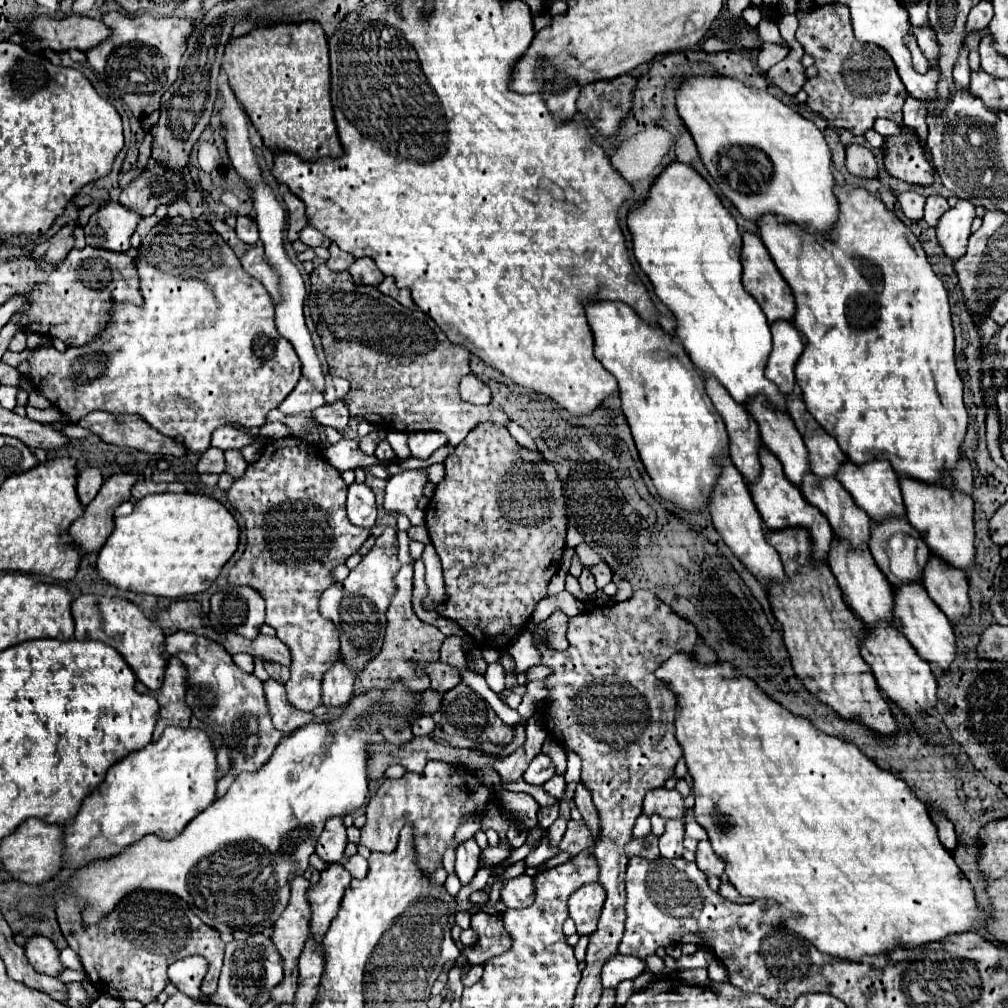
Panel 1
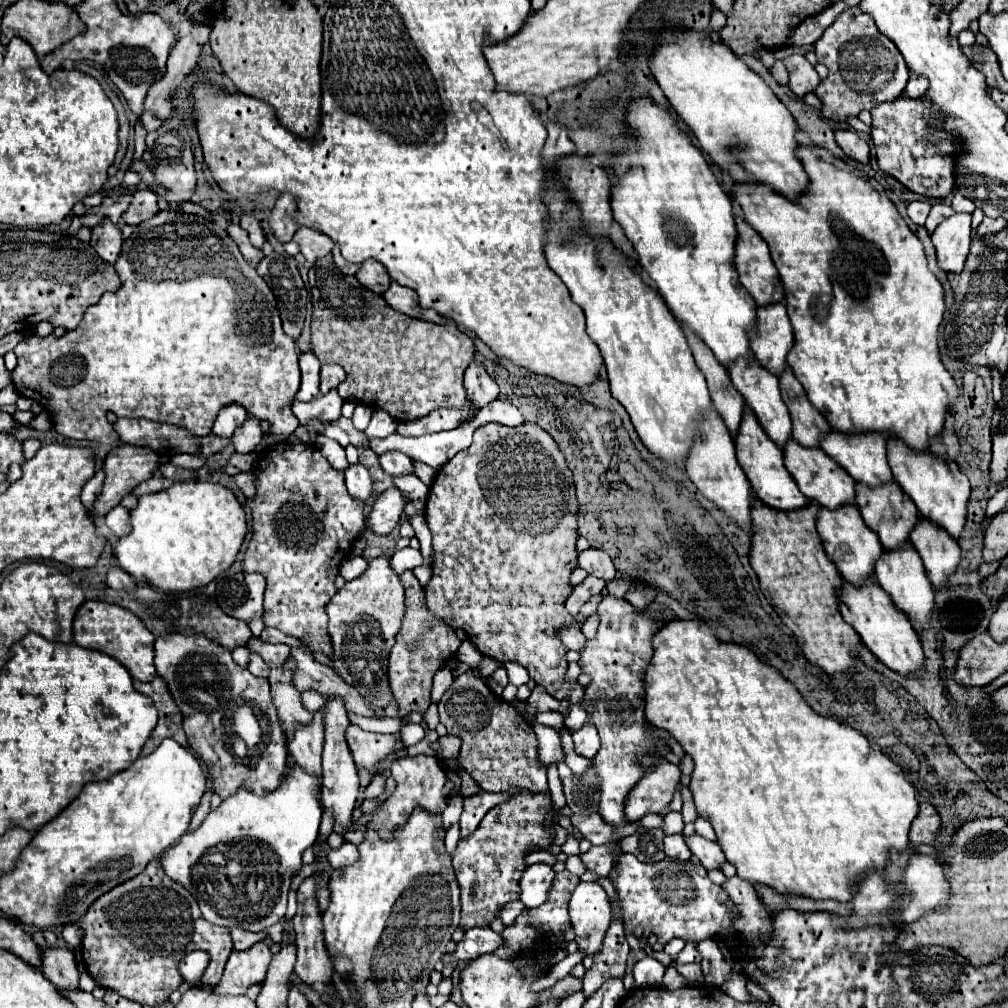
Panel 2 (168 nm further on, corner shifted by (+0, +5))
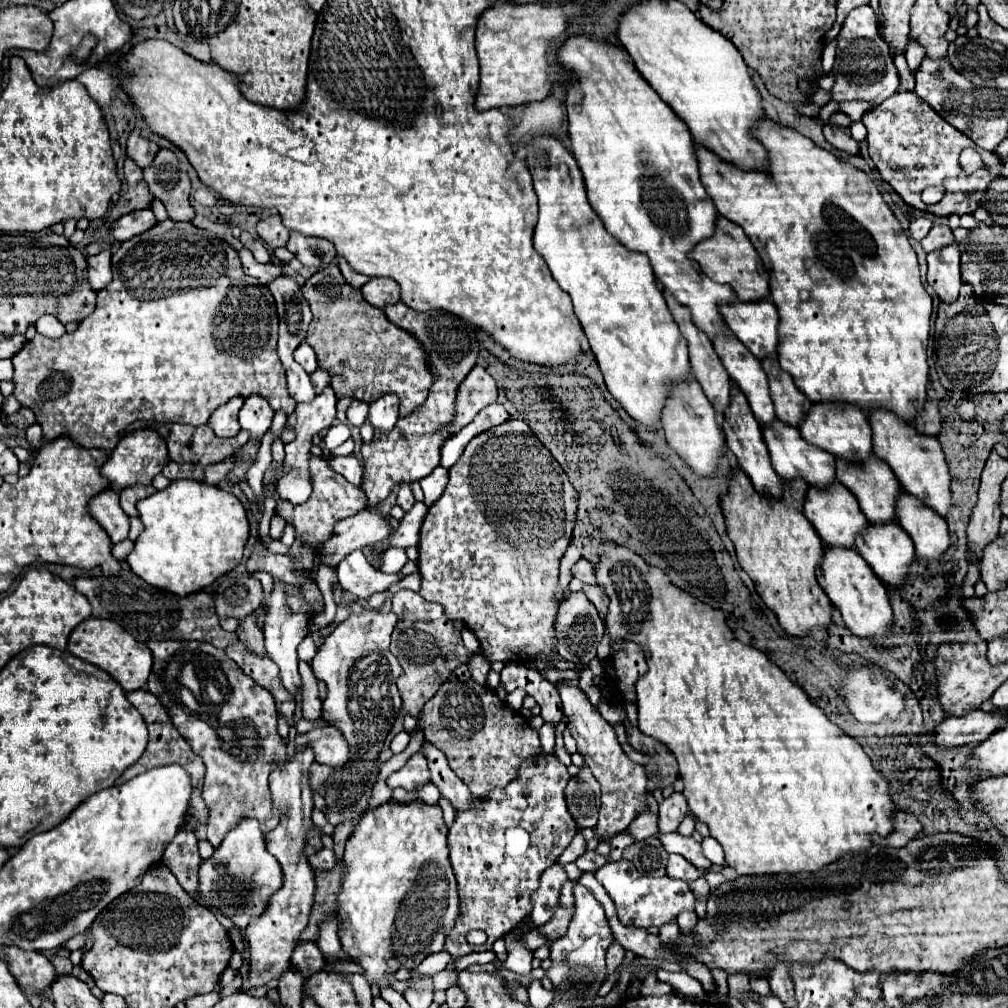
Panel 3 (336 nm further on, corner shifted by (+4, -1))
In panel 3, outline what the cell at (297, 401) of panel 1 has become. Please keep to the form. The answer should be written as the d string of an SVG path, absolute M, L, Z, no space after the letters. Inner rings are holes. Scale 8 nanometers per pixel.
M302 343L296 351L294 351L294 359L304 367L304 371L310 375L312 371L316 371L316 355L312 351L312 347L308 343Z

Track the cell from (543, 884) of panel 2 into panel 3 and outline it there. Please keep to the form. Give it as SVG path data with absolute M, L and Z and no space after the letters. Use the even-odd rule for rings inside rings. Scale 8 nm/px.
M552 865L544 875L540 875L540 887L536 889L536 895L532 895L532 915L530 921L538 927L544 925L558 907L558 897L562 883L566 881L566 873L562 865Z

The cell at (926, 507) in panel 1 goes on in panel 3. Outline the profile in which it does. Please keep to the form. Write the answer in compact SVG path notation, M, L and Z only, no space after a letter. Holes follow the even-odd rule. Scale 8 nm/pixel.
M872 411L870 413L870 427L874 431L874 455L888 463L894 471L896 479L900 481L902 489L916 499L920 499L926 507L930 507L940 517L946 517L952 507L950 495L950 471L944 459L944 451L934 437L920 435L910 423L896 419L890 411Z

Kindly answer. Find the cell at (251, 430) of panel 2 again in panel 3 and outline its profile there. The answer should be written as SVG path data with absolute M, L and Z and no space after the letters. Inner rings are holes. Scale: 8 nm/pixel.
M252 395L244 401L244 407L240 409L240 427L250 433L250 439L260 441L268 431L272 417L272 407L260 395Z

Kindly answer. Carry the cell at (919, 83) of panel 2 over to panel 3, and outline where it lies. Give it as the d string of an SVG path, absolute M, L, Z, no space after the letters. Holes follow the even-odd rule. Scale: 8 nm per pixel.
M910 43L910 45L906 47L906 61L908 61L908 67L910 67L910 73L912 73L912 75L916 73L918 65L922 63L922 59L924 59L924 49L920 49L918 43L916 43L916 45Z

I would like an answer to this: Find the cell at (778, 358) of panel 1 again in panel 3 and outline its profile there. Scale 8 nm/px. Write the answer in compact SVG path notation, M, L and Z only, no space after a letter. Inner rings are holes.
M770 299L744 303L738 301L722 307L728 329L758 359L770 357L778 349L778 311Z

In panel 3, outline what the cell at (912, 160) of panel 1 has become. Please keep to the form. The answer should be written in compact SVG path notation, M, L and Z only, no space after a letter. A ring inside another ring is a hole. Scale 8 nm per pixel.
M898 91L896 95L892 95L892 99L886 99L876 109L868 111L862 117L862 123L868 129L866 143L870 157L876 169L880 171L882 179L888 181L892 189L916 209L934 215L974 213L982 201L982 193L976 191L986 191L988 183L1000 173L1000 159L996 153L976 147L970 137L966 137L948 121L944 121L936 111L932 111L928 103L924 103L924 99L916 97L914 91ZM966 147L974 147L974 151L978 151L984 161L984 165L972 175L966 175L958 163L958 155ZM928 185L942 185L946 189L940 203L922 203L920 193Z

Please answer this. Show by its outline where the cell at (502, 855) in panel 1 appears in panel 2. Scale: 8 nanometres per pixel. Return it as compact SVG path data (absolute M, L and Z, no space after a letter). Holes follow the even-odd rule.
M524 789L524 793L516 793L514 797L508 797L504 803L492 807L484 819L480 821L480 827L466 839L460 839L454 853L452 853L452 865L460 883L460 891L462 891L462 917L460 917L460 929L468 931L472 927L490 927L492 919L498 917L500 909L510 903L510 901L518 901L520 895L520 877L526 869L526 855L532 853L532 847L536 849L548 849L552 845L554 833L548 831L544 827L546 819L552 821L552 825L556 825L560 817L560 811L552 807L552 797L550 793L532 793L528 789Z

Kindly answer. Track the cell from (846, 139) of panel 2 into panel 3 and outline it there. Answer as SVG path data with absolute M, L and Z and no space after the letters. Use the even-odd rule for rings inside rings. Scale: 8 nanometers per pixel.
M824 125L824 137L830 145L834 145L836 149L848 153L848 155L860 155L860 147L858 143L850 137L848 131L840 129L840 127L834 127L834 125Z

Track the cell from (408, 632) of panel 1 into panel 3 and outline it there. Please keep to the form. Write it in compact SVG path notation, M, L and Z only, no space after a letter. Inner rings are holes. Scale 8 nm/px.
M410 589L394 593L392 611L398 615L398 625L392 633L390 651L396 655L404 671L396 685L402 695L404 713L416 717L420 713L420 707L424 707L424 703L432 699L432 695L436 695L436 691L448 679L448 675L460 663L470 661L470 653L462 645L460 635L454 633L452 621L444 615L442 607L438 603L428 603L420 593L414 593Z

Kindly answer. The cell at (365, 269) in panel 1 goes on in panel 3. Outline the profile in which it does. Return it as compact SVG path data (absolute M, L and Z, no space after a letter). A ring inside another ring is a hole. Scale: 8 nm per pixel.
M372 277L368 279L368 283L360 287L360 291L370 305L380 309L400 301L400 287L394 279L388 279L388 277Z

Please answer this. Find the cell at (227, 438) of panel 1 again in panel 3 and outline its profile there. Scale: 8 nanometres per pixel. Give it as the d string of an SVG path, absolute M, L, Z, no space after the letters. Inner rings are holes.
M234 397L234 399L230 399L226 405L218 407L218 409L212 413L208 425L212 427L212 431L214 431L218 437L232 437L232 435L236 435L236 433L240 431L240 425L238 425L236 415L238 415L242 403L244 403L242 397Z

